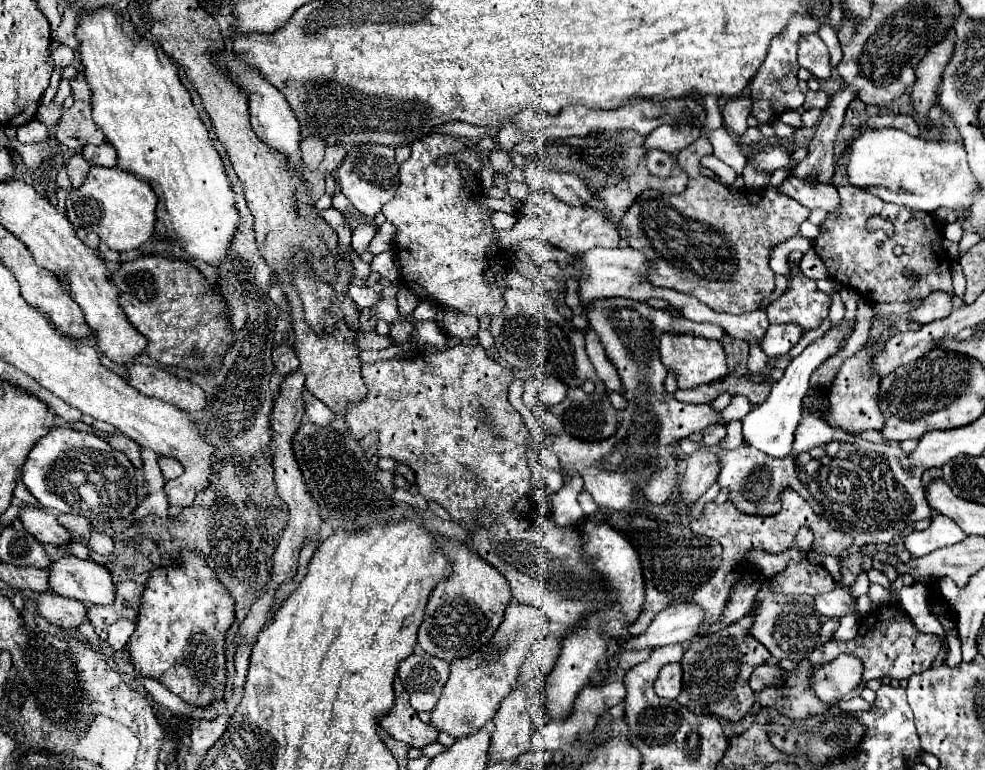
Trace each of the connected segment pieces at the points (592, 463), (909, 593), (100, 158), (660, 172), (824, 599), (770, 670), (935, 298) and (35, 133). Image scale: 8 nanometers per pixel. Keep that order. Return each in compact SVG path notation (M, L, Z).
M627 298L625 300L597 300L597 304L593 304L593 308L589 308L589 324L599 334L601 344L607 352L607 358L613 362L613 366L617 368L617 372L621 376L623 398L627 400L627 408L623 410L623 422L627 422L627 436L621 436L621 438L609 436L605 440L581 440L581 438L565 434L561 430L561 432L555 433L543 431L542 440L544 445L549 446L559 456L561 470L573 468L579 472L579 476L583 478L583 490L587 494L591 494L591 498L595 500L595 504L599 508L629 510L629 512L641 508L641 504L633 502L633 496L631 496L633 490L637 490L637 488L643 490L647 502L661 504L661 502L669 500L669 496L675 488L675 480L679 476L677 462L671 456L671 448L679 442L679 438L691 436L693 432L697 432L697 428L707 428L709 424L715 424L717 420L723 420L723 422L741 420L751 410L751 404L749 404L747 396L733 396L731 404L723 412L717 412L711 404L683 404L683 402L675 400L671 394L667 394L667 390L663 386L667 368L659 360L659 340L667 332L695 332L695 336L721 340L725 330L717 324L709 324L709 322L699 324L699 322L687 320L683 316L671 316L667 310L657 310L657 308L647 306L645 302L635 302L635 300L627 300Z
M913 584L913 586L909 586L907 590L901 588L897 594L899 594L901 606L913 616L917 628L921 628L921 632L939 636L939 640L943 642L945 652L949 652L945 630L943 630L941 622L931 614L931 610L929 610L929 606L927 606L927 596L929 596L927 586L925 586L925 584Z
M87 144L83 148L83 158L91 166L115 166L117 154L115 154L115 148L111 144L101 144L101 146Z
M647 150L641 160L647 166L647 170L659 178L669 178L671 172L677 168L675 156L663 150Z
M835 588L827 594L817 594L815 596L815 606L823 616L843 616L849 612L849 594L843 588Z
M761 664L761 666L757 666L757 668L753 670L749 684L751 684L751 688L753 688L755 692L759 692L759 690L763 690L765 686L781 684L781 678L783 678L783 676L785 676L785 674L777 674L777 668L775 668L775 666Z
M933 292L923 300L923 306L909 312L909 320L917 324L929 324L933 320L941 320L949 316L953 310L953 294L947 292Z
M31 120L29 124L23 124L17 128L17 140L23 142L23 144L29 144L29 142L41 142L49 136L47 128L39 122L39 120Z

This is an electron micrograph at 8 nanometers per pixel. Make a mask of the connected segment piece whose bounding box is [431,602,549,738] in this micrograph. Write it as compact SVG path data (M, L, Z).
M511 602L505 610L505 620L493 634L493 640L489 640L489 644L485 644L481 652L475 652L473 656L465 660L455 660L451 664L451 676L443 688L437 706L431 712L433 728L437 728L439 732L447 732L453 738L461 738L483 728L485 722L495 716L499 702L509 696L519 674L519 666L529 656L533 642L539 636L545 638L549 634L547 626L547 616L539 608Z

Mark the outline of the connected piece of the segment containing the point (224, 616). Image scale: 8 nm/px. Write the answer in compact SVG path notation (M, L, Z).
M183 550L167 568L157 568L149 576L143 590L143 600L135 624L135 632L129 638L127 650L135 670L143 676L159 680L171 692L181 696L185 702L205 706L213 700L213 694L223 694L225 688L225 632L235 622L233 596L217 580L217 574L207 566L207 558L197 550Z

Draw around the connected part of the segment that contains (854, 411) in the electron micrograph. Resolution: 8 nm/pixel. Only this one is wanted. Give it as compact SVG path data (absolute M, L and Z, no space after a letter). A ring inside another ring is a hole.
M875 348L869 350L859 350L855 356L847 358L843 366L839 368L837 378L833 384L825 390L827 396L827 406L829 406L829 416L827 422L835 428L849 430L849 432L859 432L859 430L879 430L883 424L883 414L877 406L877 392L879 392L879 378L869 376L869 360L873 356Z

